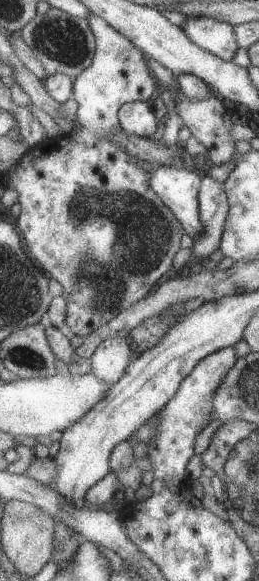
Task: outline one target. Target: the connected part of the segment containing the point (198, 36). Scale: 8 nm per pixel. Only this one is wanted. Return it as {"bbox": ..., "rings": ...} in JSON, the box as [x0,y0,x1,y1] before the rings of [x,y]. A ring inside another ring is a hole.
{"bbox":[180,16,241,61],"rings":[[[208,16],[187,17],[180,26],[189,38],[224,61],[233,61],[241,49],[235,26]]]}

